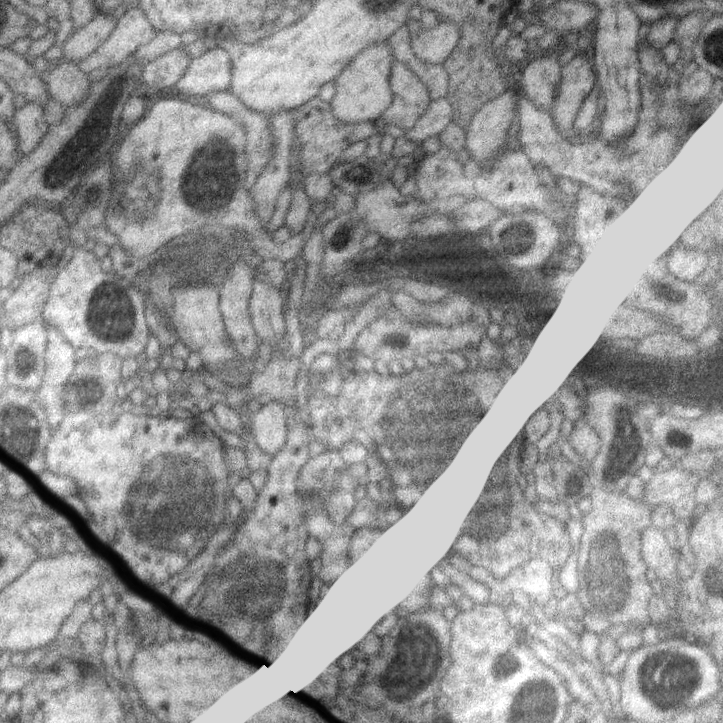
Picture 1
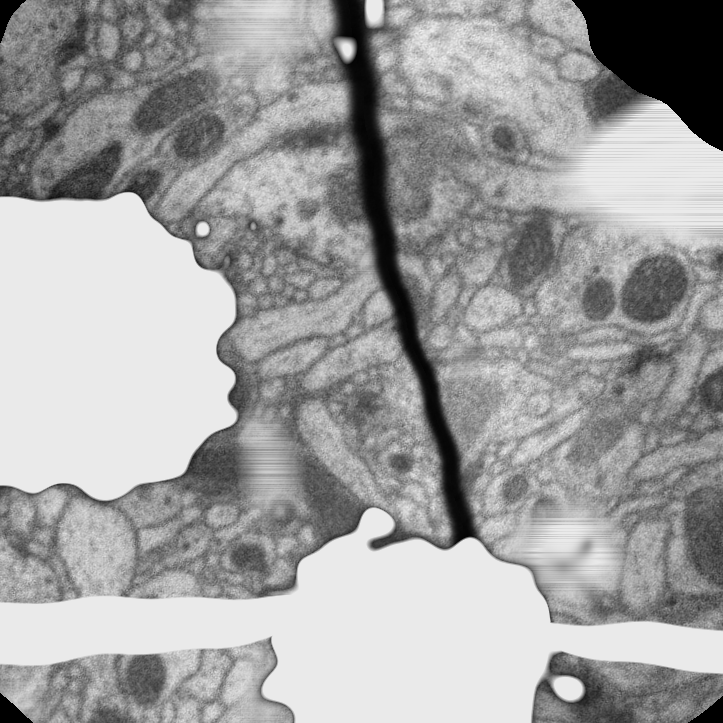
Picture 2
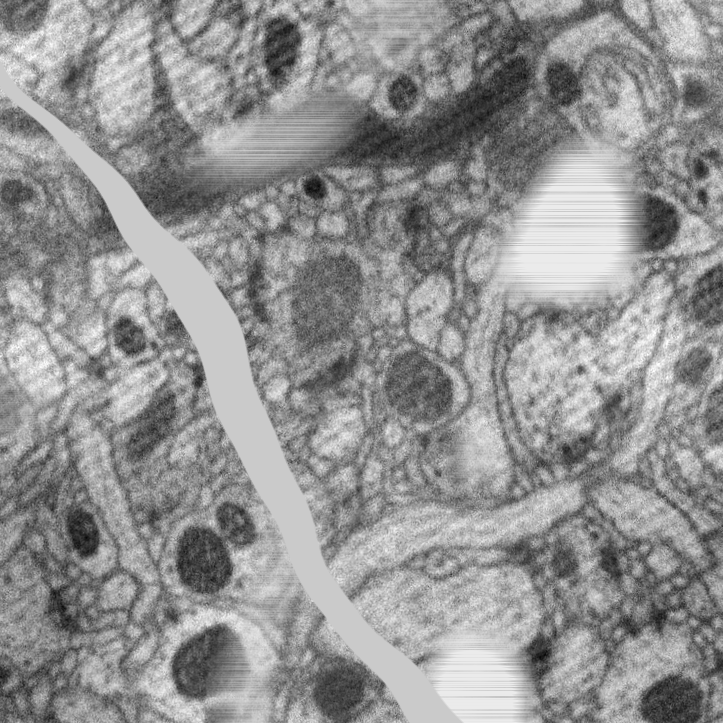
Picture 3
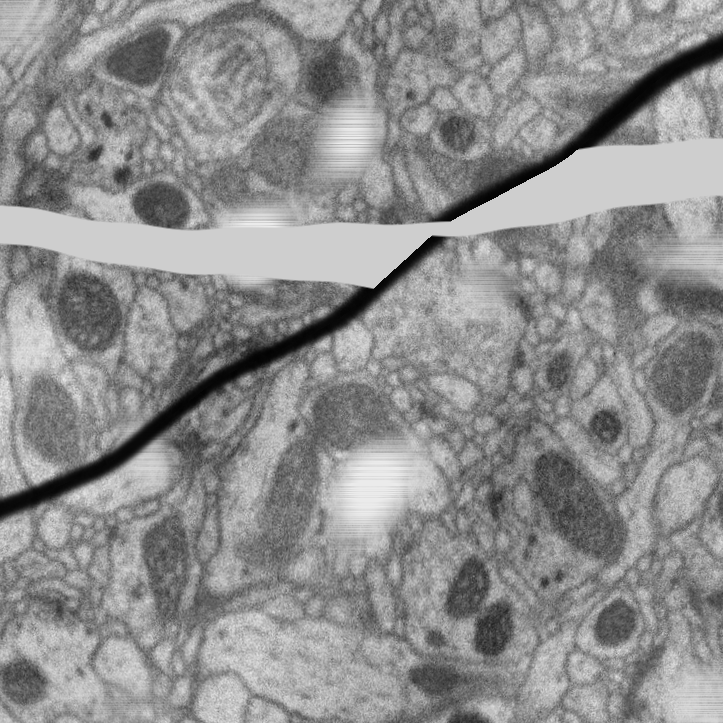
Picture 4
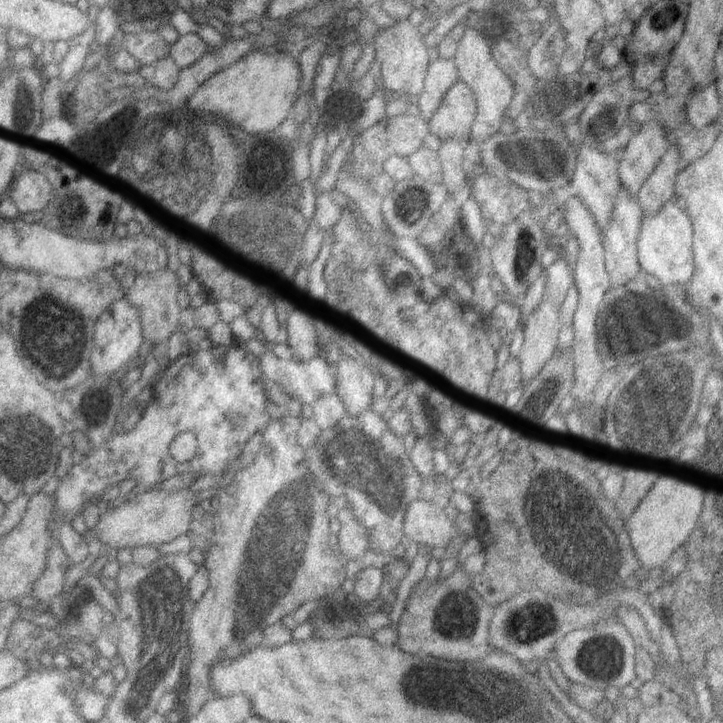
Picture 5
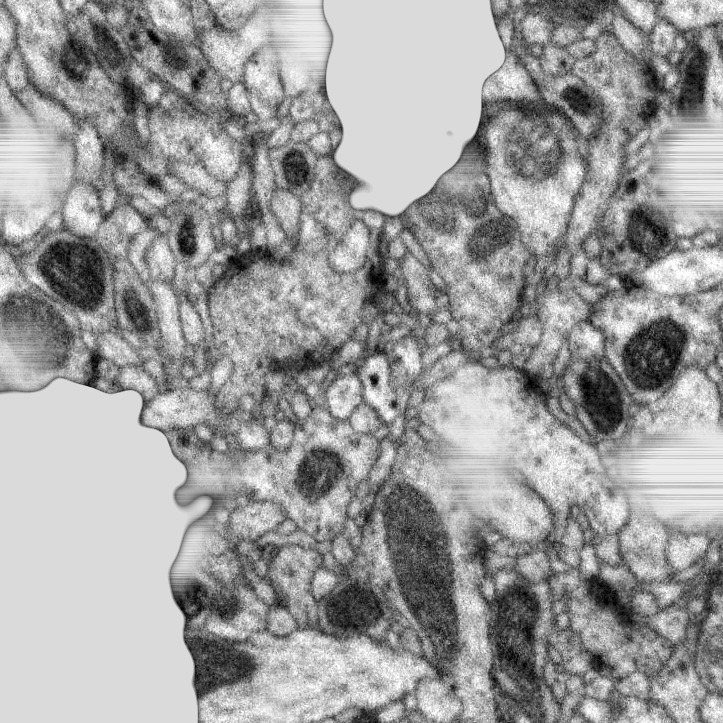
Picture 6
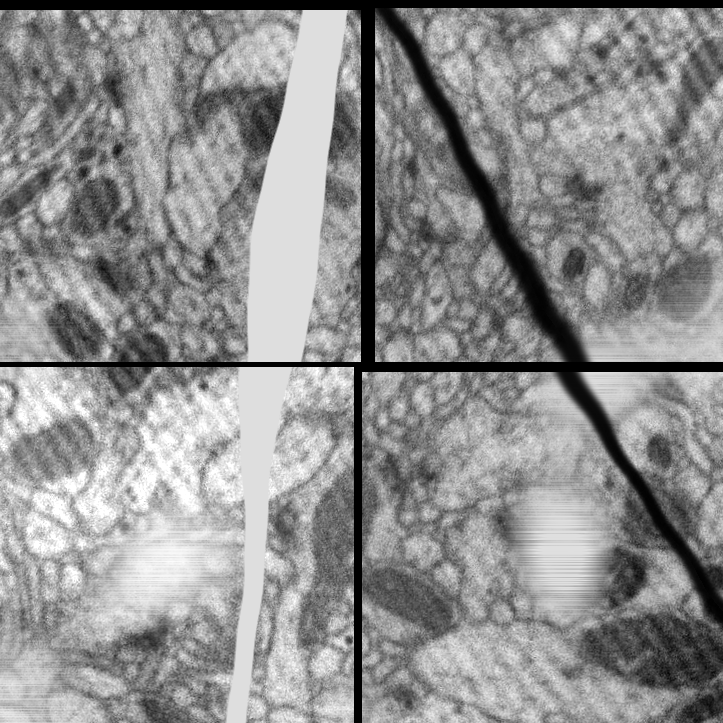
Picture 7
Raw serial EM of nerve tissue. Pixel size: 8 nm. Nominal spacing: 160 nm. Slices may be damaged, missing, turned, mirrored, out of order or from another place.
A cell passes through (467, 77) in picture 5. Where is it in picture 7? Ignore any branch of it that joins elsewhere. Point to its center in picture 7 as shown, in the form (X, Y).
(548, 48)

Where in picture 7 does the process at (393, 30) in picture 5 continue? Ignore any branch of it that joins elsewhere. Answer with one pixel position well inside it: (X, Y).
(443, 33)

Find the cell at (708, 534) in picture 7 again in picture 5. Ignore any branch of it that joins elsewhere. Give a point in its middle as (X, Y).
(664, 516)

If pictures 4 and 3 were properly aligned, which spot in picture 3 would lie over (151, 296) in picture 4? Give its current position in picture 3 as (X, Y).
(660, 278)

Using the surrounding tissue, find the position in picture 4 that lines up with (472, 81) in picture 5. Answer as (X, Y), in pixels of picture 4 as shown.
(520, 18)

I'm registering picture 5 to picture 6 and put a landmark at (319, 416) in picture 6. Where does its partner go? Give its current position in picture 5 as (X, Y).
(381, 419)

